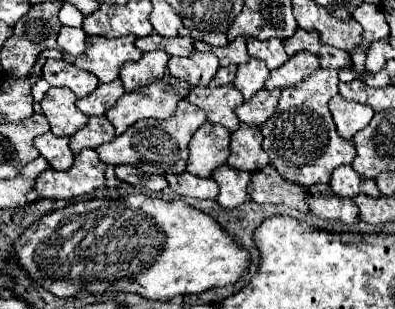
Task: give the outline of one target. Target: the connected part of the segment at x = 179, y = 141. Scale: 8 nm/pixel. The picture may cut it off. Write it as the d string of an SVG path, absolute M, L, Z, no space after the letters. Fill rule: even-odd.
M188 99L178 103L176 113L164 121L136 121L132 129L126 129L120 137L114 137L108 145L100 145L96 151L100 161L106 165L134 165L144 173L168 175L168 173L184 173L188 163L188 141L194 131L206 121L206 113L196 109Z

